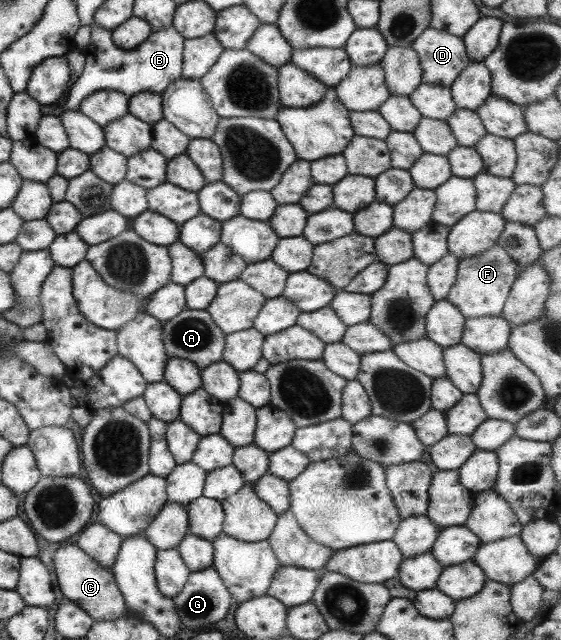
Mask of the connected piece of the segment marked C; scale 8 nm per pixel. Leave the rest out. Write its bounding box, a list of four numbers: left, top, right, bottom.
[53,543,129,622]

